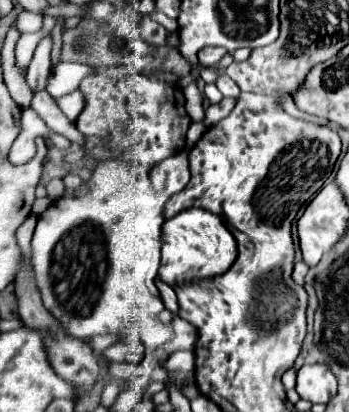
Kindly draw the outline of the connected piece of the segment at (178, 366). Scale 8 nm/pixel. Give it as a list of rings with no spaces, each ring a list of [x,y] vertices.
[[[193,351],[171,353],[165,363],[167,373],[191,373],[193,367],[195,367],[195,353]]]

